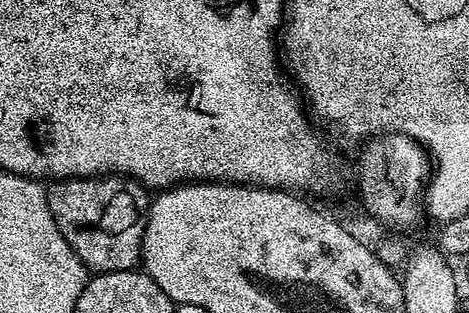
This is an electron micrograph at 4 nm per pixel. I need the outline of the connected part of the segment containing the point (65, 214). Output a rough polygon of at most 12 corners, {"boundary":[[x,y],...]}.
{"boundary":[[121,175],[47,188],[60,235],[95,274],[141,262],[148,193]]}

